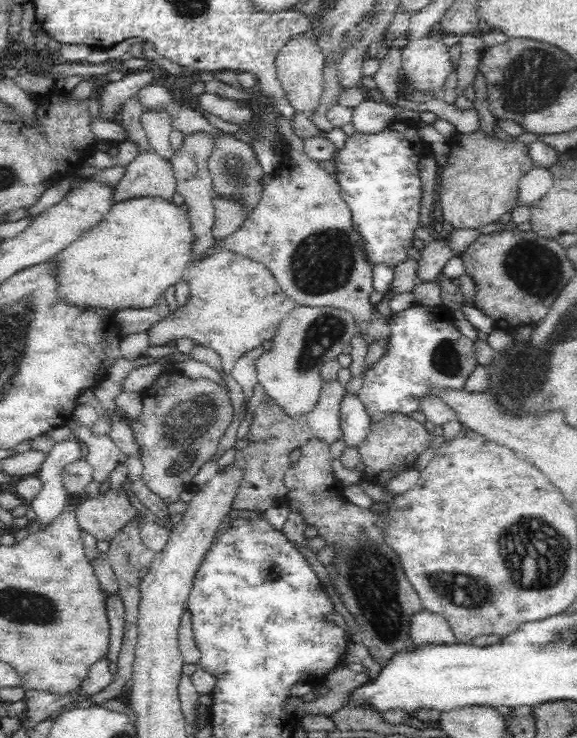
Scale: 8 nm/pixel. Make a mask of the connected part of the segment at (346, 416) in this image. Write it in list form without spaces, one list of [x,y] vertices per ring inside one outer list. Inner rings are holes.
[[[346,392],[340,402],[340,422],[345,446],[358,448],[367,437],[370,419],[359,396]]]

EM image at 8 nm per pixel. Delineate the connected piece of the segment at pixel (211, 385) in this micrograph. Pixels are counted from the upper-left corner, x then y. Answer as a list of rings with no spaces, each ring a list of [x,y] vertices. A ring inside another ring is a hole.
[[[180,372],[180,384],[168,382],[170,378],[162,376],[162,384],[152,384],[146,389],[142,414],[138,420],[130,420],[134,441],[142,451],[144,483],[166,505],[176,502],[184,490],[191,490],[192,480],[211,460],[220,438],[234,418],[228,390],[214,380],[190,380]]]

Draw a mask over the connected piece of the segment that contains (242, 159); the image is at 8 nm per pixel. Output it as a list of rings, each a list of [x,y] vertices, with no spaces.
[[[222,134],[214,138],[214,150],[208,154],[207,169],[213,182],[213,194],[221,198],[231,198],[243,204],[247,212],[252,212],[262,198],[264,186],[261,179],[266,177],[262,166],[256,160],[252,146],[232,138],[230,134]]]

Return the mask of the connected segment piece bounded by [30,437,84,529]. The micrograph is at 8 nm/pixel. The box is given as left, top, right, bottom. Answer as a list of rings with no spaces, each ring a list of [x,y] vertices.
[[[77,437],[55,442],[46,454],[46,460],[37,474],[37,478],[42,482],[42,490],[30,502],[30,508],[33,508],[40,522],[40,529],[48,526],[70,500],[61,475],[69,463],[82,458],[84,457],[80,453],[80,440]]]

